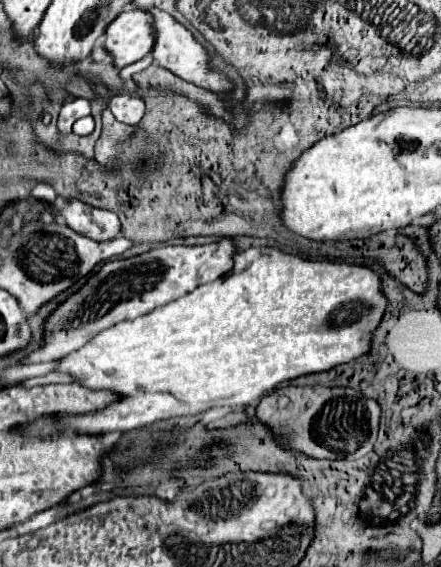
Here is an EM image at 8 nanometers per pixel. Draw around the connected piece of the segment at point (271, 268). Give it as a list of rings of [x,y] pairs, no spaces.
[[[251,247],[251,249],[247,249],[247,251],[243,251],[235,257],[235,267],[225,277],[219,277],[217,281],[205,283],[205,285],[197,287],[195,291],[191,291],[191,293],[187,293],[187,295],[183,295],[183,297],[179,297],[171,303],[157,307],[157,311],[141,315],[133,321],[121,321],[121,323],[101,331],[91,343],[87,343],[79,351],[75,351],[73,355],[59,359],[57,369],[75,375],[81,385],[85,385],[89,389],[111,389],[111,391],[121,393],[123,399],[119,401],[119,405],[111,405],[111,407],[105,407],[97,413],[89,413],[89,415],[83,415],[83,417],[81,415],[75,415],[75,417],[67,417],[67,415],[65,417],[51,417],[51,415],[47,415],[47,417],[37,419],[33,425],[21,427],[19,431],[21,433],[33,433],[33,435],[49,435],[49,433],[59,431],[63,427],[75,427],[81,433],[109,433],[109,431],[121,431],[123,433],[123,431],[131,431],[131,429],[149,425],[149,423],[159,421],[159,419],[169,419],[169,417],[177,417],[177,415],[197,415],[197,413],[203,413],[203,411],[213,409],[213,407],[243,407],[243,405],[249,405],[249,403],[265,397],[269,391],[273,391],[281,383],[287,383],[287,381],[297,379],[301,375],[323,373],[323,371],[329,371],[337,365],[343,365],[343,363],[349,363],[349,361],[355,361],[355,359],[367,355],[371,351],[373,331],[379,327],[379,323],[381,323],[381,319],[387,311],[387,305],[389,305],[389,301],[381,291],[381,277],[371,267],[345,261],[340,261],[340,263],[337,263],[337,261],[307,261],[307,259],[297,255],[283,253],[277,247]]]

